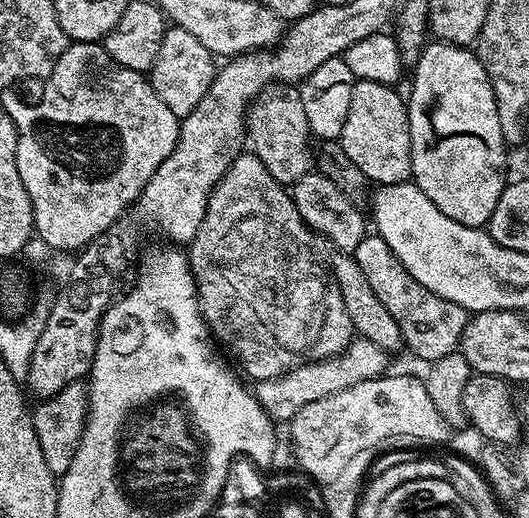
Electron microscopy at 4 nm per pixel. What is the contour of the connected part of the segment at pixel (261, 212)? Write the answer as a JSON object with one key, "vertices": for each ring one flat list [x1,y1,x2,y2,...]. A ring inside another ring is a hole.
{"vertices":[[241,151,235,162,229,166,225,176,220,179,220,185,212,191,206,206,206,214,198,226,196,237,187,245,186,251,188,267,192,270,192,276,196,280,196,290,200,294,200,313,204,315,204,323,208,325,208,331,223,347,225,344,240,359,241,366,253,376,253,381,273,380,275,376,282,376,303,364,312,364,315,360,329,360,331,356,344,351,354,339,352,323,342,302,342,290,338,290,338,282,326,267,325,261,324,264,320,261,315,242,317,243,307,222,298,214,296,204,292,201,291,191,272,177,270,170,262,164,255,152]]}

